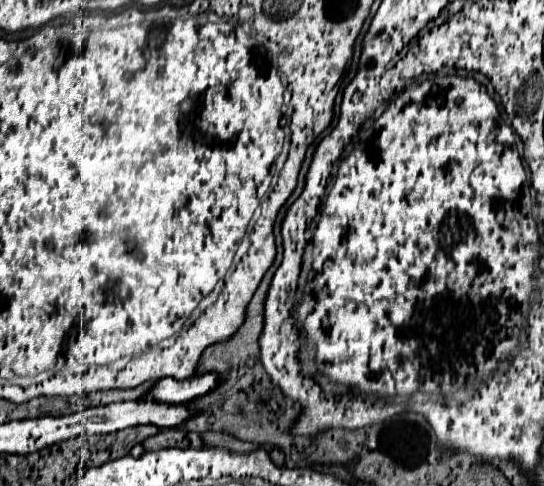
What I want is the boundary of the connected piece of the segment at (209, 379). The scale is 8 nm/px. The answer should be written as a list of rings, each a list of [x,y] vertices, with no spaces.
[[[209,372],[201,376],[193,376],[187,380],[175,380],[175,378],[163,378],[155,384],[155,390],[147,394],[151,400],[167,402],[167,404],[187,404],[197,400],[203,394],[209,394],[219,386],[219,374]]]

